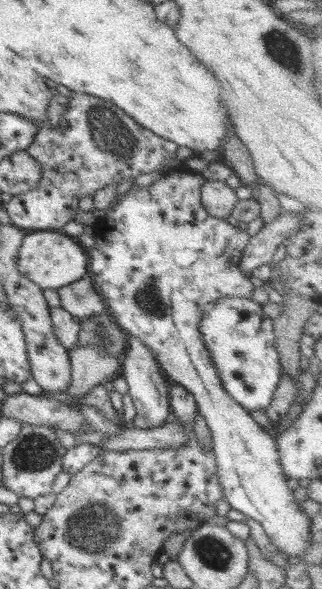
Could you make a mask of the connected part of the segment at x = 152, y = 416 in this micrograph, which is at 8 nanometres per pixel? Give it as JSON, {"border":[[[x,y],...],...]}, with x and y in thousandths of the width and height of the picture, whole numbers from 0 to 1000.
{"border":[[[401,570],[398,591],[373,615],[379,618],[373,637],[394,650],[398,671],[422,691],[422,706],[404,722],[432,728],[469,728],[531,715],[537,708],[522,672],[528,649],[506,635],[497,616],[481,613],[475,599],[432,576]]]}

